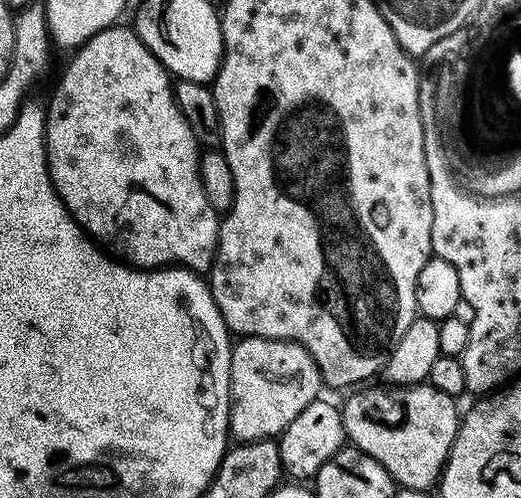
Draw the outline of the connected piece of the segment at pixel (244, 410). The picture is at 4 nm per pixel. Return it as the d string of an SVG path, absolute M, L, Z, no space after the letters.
M251 335L239 338L230 349L230 413L229 425L230 434L233 440L237 442L250 442L252 440L260 440L267 438L275 438L279 436L283 429L300 415L302 410L310 404L313 399L319 398L320 392L323 390L322 374L318 372L318 366L313 357L310 356L306 347L301 347L298 343L289 343L283 339L265 339L264 337L252 337Z

